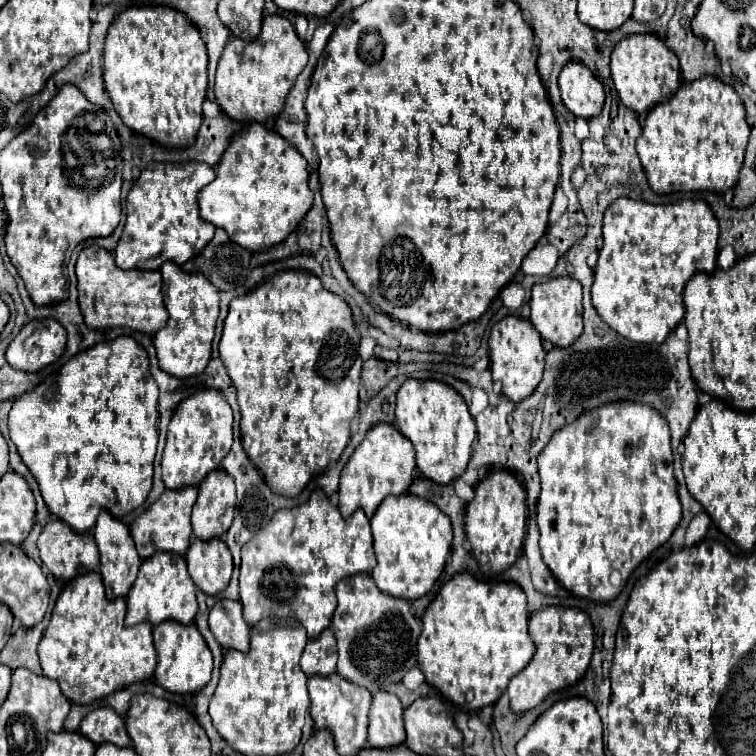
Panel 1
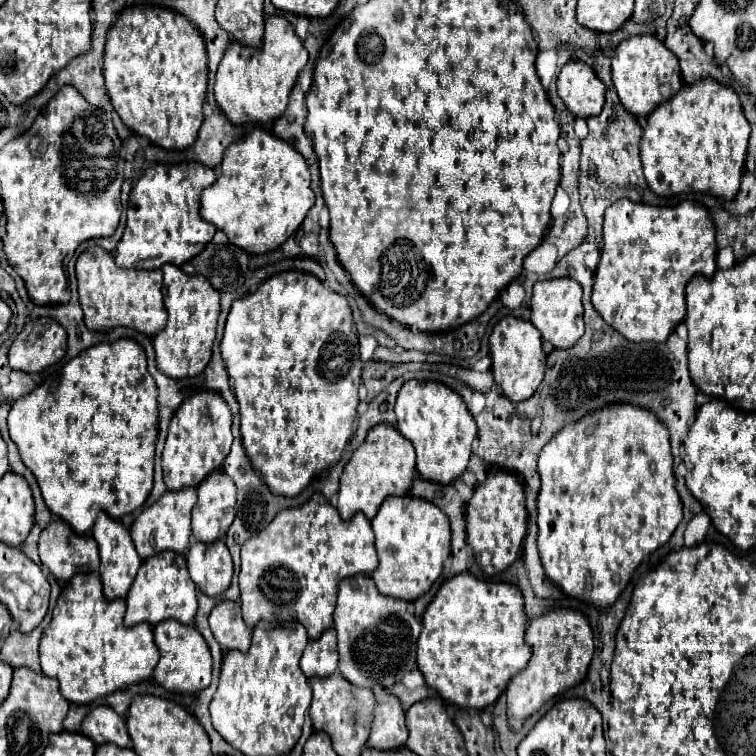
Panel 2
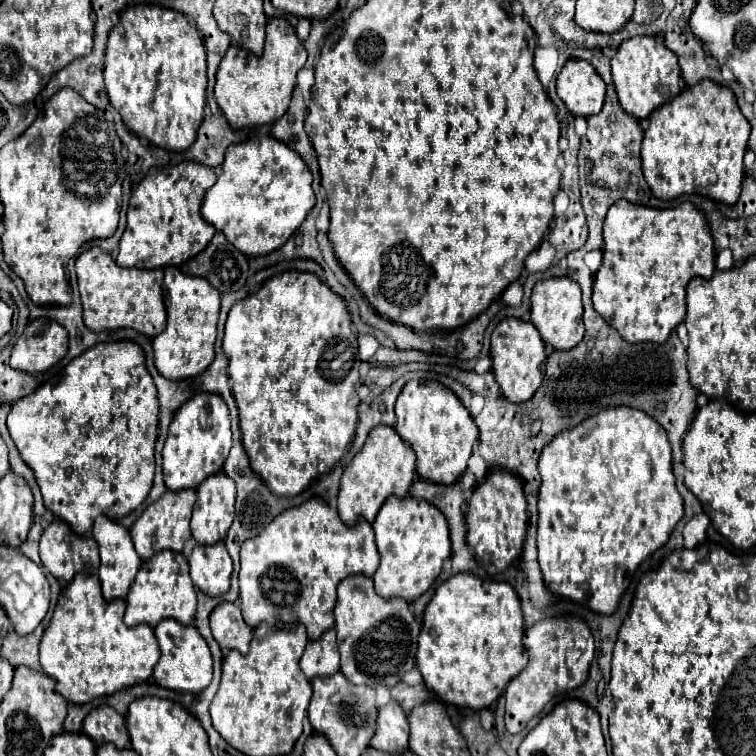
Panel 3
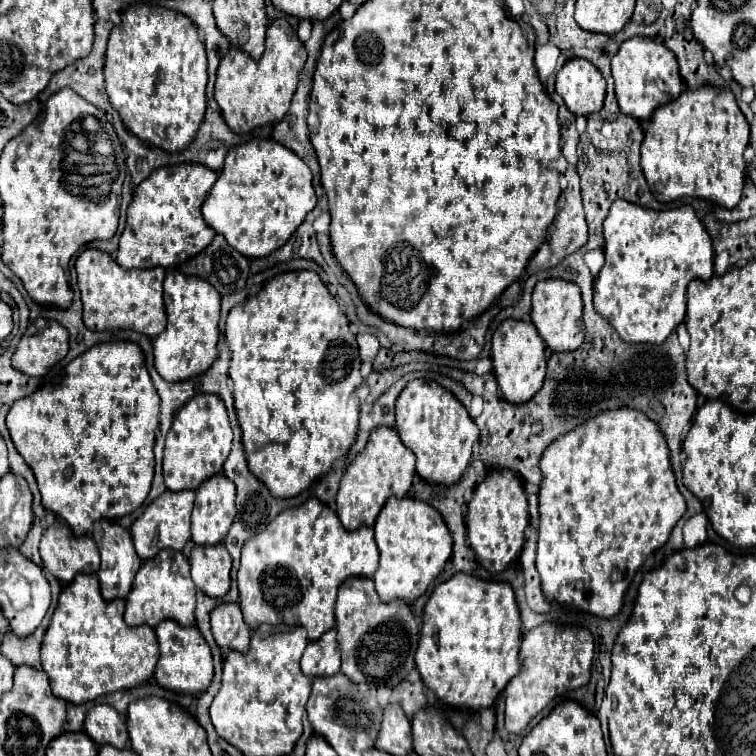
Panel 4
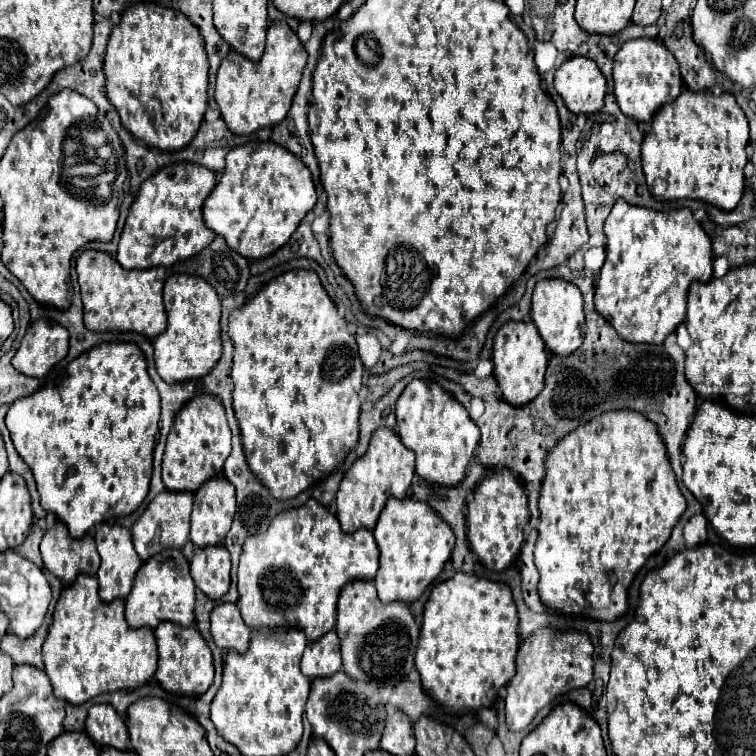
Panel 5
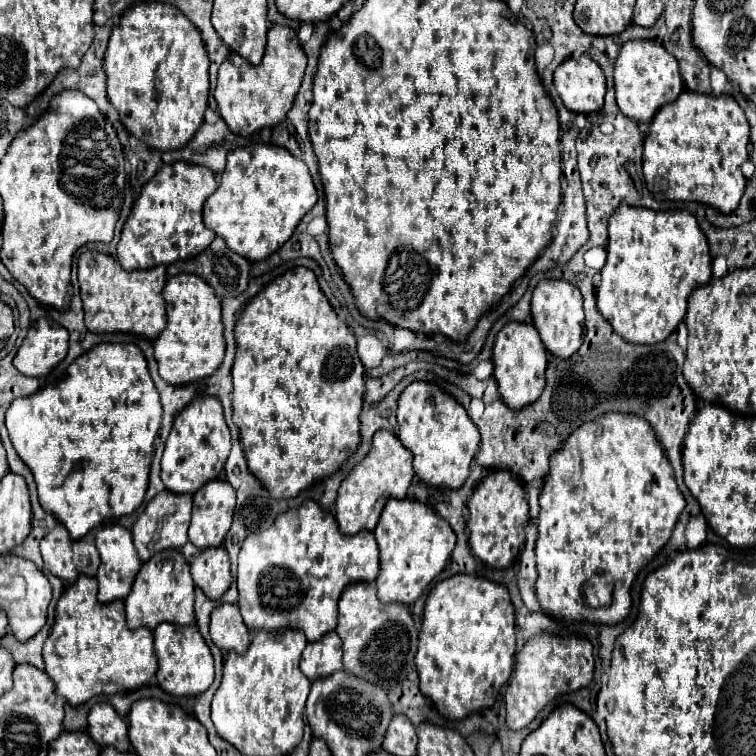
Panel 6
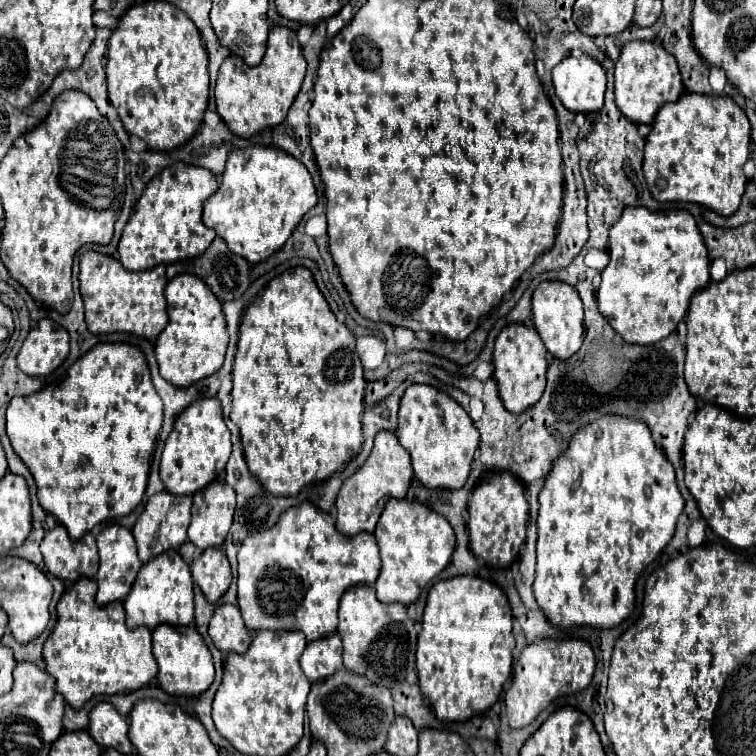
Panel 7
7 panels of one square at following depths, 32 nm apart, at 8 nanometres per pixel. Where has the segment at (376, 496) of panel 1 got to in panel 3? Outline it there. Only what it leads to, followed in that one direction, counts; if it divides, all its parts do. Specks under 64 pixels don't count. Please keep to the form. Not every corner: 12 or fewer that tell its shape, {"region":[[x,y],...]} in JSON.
{"region":[[394,428],[368,434],[344,468],[338,514],[372,522],[406,496],[414,452]]}

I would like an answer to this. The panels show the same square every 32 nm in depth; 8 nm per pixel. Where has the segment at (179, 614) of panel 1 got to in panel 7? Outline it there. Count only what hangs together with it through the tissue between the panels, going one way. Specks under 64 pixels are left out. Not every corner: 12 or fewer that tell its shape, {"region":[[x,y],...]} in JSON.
{"region":[[178,550],[142,564],[124,600],[128,628],[194,622]]}

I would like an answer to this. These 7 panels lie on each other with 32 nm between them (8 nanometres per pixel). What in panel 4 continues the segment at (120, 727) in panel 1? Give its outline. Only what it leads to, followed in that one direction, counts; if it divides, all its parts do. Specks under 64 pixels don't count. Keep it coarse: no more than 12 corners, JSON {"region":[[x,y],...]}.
{"region":[[110,704],[86,714],[84,732],[98,746],[128,746],[126,722]]}

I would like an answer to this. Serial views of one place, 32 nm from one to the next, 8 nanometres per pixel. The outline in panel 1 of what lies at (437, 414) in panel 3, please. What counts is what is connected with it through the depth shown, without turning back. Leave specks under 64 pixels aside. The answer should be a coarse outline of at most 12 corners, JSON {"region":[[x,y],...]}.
{"region":[[406,380],[396,426],[426,478],[448,484],[476,424],[452,386]]}

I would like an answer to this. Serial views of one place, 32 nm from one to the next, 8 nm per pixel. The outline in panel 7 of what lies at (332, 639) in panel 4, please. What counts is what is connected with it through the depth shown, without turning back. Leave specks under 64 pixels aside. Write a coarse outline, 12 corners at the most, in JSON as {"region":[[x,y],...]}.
{"region":[[342,640],[310,642],[300,658],[310,682],[342,668]]}

